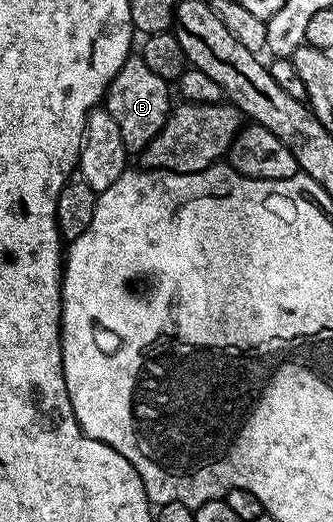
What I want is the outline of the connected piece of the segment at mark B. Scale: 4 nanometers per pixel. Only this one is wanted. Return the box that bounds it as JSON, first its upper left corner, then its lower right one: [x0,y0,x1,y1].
[103,54,171,154]

